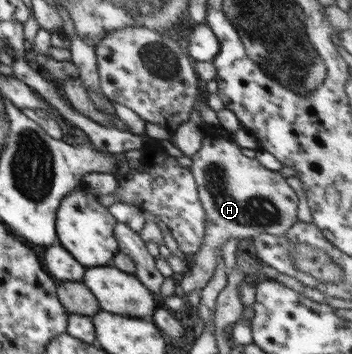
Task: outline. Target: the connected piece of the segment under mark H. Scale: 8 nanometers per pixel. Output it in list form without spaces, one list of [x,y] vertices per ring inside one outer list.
[[[205,137],[199,152],[190,158],[193,161],[193,165],[189,169],[195,178],[199,199],[204,207],[206,218],[203,245],[197,253],[194,253],[195,265],[187,270],[187,277],[183,276],[181,292],[186,295],[185,297],[191,291],[202,290],[213,277],[213,272],[217,269],[216,253],[228,239],[240,241],[246,237],[254,238],[262,234],[283,236],[297,222],[297,205],[299,205],[297,193],[287,184],[286,178],[281,176],[279,171],[265,169],[256,158],[249,159],[249,157],[243,155],[241,147],[238,147],[237,144],[233,145],[233,143],[223,141],[223,139]]]

